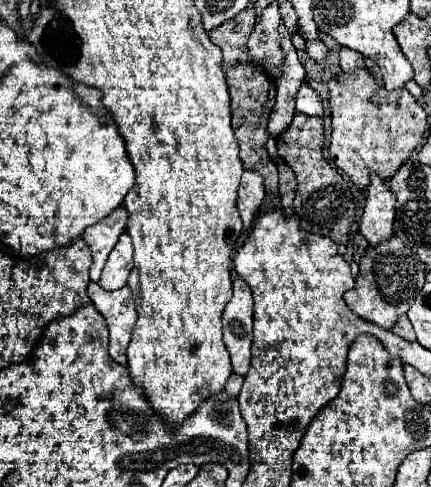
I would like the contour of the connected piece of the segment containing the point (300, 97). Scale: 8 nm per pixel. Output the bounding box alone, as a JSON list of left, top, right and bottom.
[295,85,323,117]

